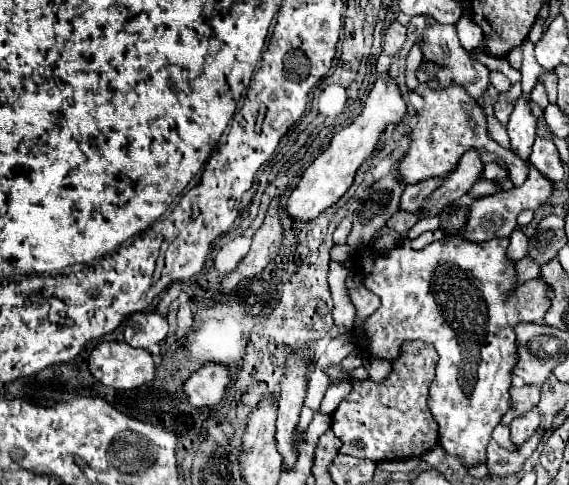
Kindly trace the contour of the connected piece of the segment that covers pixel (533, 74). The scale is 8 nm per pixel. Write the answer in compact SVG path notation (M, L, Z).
M528 38L524 42L522 53L521 85L523 85L523 95L529 95L537 83L538 76L546 70L537 63L534 57L534 45Z

